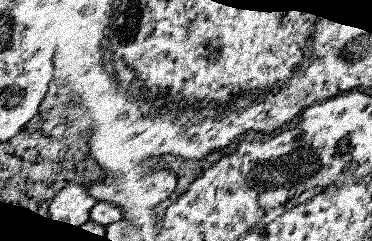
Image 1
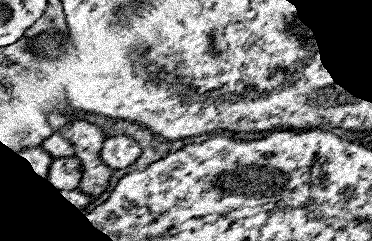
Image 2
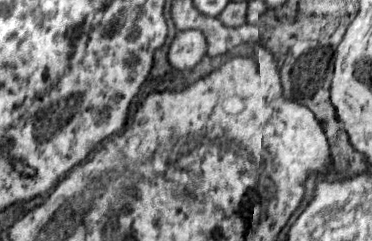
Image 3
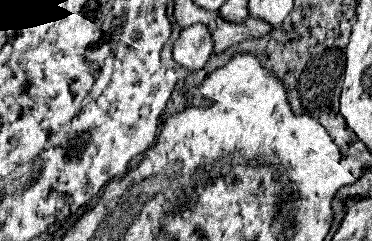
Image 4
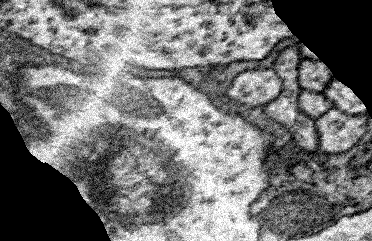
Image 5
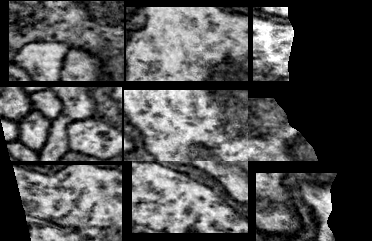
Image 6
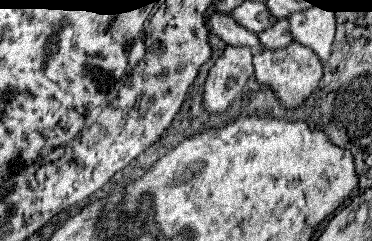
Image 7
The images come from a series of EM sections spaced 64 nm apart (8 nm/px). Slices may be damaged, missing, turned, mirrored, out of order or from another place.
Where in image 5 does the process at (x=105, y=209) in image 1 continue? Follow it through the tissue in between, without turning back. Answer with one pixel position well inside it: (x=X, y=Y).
(x=312, y=106)

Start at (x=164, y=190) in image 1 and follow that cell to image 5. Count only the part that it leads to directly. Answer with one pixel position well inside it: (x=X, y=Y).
(x=259, y=88)

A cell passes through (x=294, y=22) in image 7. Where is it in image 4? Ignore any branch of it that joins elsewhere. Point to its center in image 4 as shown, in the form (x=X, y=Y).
(x=272, y=1)

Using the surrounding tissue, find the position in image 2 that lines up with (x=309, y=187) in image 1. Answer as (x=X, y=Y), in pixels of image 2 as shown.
(x=264, y=206)

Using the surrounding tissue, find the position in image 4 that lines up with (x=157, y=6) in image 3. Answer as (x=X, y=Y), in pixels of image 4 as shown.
(x=156, y=6)

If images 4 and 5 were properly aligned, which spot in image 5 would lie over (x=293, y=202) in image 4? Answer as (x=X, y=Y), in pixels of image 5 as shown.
(x=175, y=225)

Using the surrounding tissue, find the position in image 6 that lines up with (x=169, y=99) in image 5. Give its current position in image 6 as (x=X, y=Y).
(x=180, y=160)

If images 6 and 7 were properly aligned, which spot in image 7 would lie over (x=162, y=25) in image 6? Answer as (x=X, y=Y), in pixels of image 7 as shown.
(x=323, y=160)

